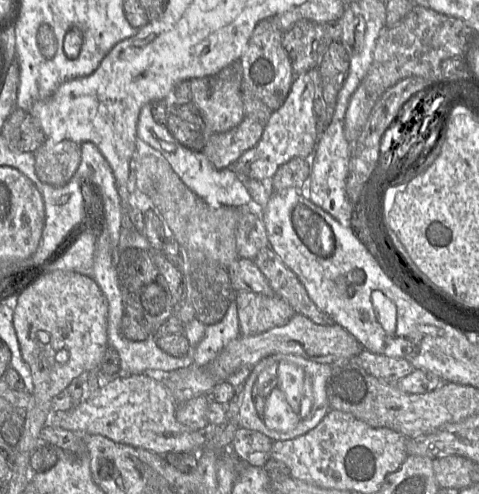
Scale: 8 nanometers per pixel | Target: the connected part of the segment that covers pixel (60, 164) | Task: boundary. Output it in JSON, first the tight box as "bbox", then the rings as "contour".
{"bbox":[34,140,81,185],"contour":[[[72,140],[46,141],[34,152],[38,178],[49,185],[65,185],[81,162],[81,144]]]}

